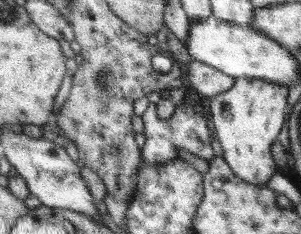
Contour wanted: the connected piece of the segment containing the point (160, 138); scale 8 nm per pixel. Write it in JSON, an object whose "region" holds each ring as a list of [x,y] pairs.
{"region":[[[150,102],[148,108],[142,115],[144,122],[146,142],[142,147],[144,154],[144,163],[146,164],[164,164],[170,160],[177,159],[179,149],[185,149],[198,157],[206,159],[208,162],[214,158],[212,150],[210,129],[208,120],[200,112],[196,112],[190,103],[184,103],[176,106],[170,119],[161,119],[157,115],[157,104]]]}

